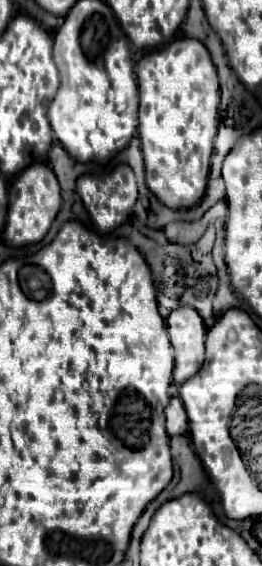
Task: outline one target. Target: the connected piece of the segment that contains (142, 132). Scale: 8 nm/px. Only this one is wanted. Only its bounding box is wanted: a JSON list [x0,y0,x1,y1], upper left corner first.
[137,37,219,209]

